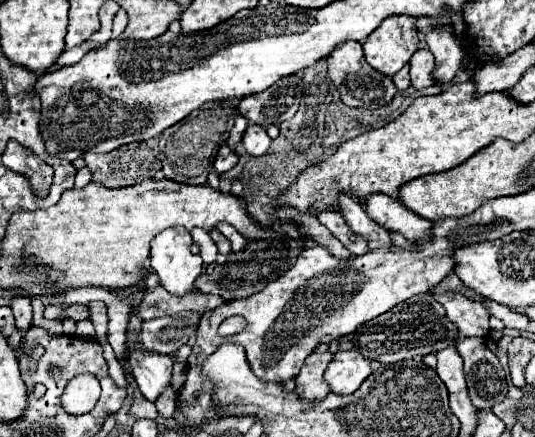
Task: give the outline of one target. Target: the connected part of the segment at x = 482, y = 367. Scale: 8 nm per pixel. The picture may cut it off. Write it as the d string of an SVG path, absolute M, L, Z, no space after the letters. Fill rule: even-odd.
M463 338L457 342L457 350L465 364L465 380L473 406L491 410L503 402L507 394L505 370L487 348L485 338Z

